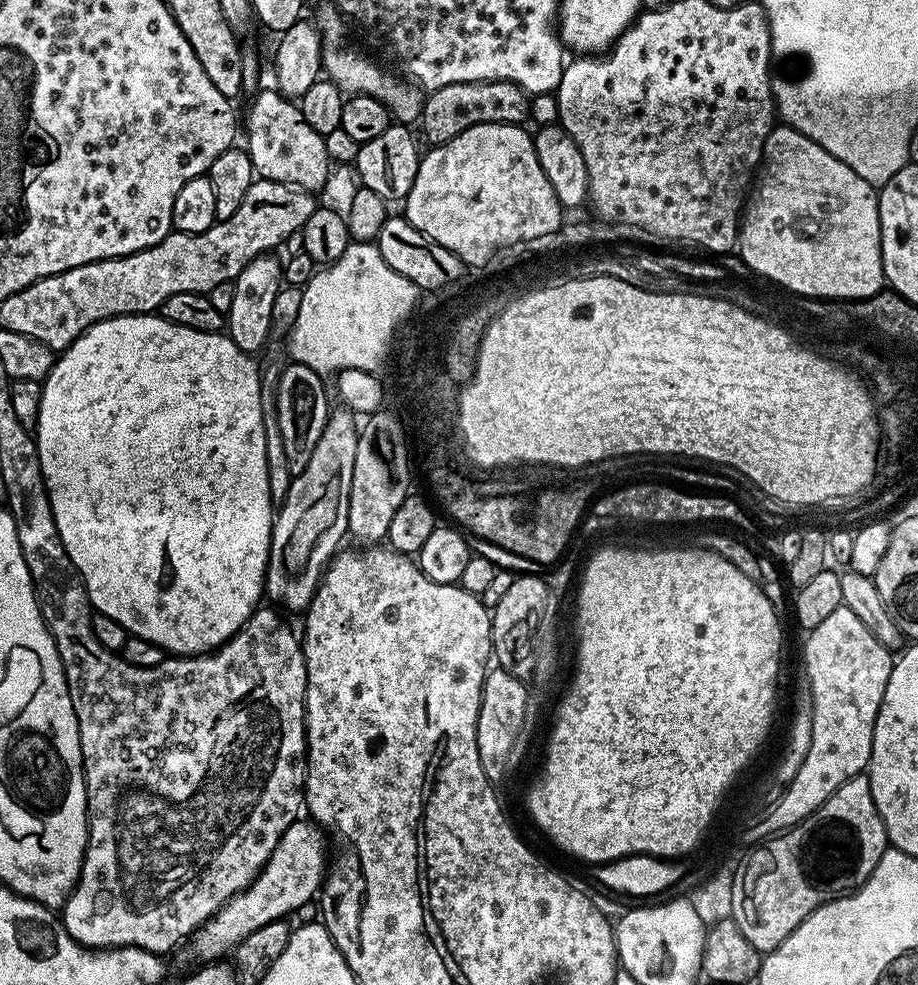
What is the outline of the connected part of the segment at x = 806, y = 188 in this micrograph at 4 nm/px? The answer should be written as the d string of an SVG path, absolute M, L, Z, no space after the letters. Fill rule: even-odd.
M787 126L773 127L764 143L762 160L754 191L738 224L741 261L745 265L748 263L748 268L756 276L764 276L799 297L823 298L831 302L864 300L878 295L886 281L882 266L877 189L858 178L846 162L838 162L834 154L826 154L818 142L810 142L806 134L798 134L798 130Z

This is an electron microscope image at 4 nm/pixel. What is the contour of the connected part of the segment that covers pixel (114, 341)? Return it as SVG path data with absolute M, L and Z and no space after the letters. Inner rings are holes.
M158 314L115 316L90 326L69 348L63 349L55 357L52 369L48 371L48 375L42 381L42 398L40 399L34 435L38 450L38 462L42 466L42 478L50 498L50 510L54 514L54 522L58 526L58 538L62 538L62 546L66 550L70 562L74 562L78 574L84 580L84 589L93 609L106 614L106 618L114 618L114 622L122 625L128 631L129 636L146 638L146 642L154 642L154 646L162 646L165 653L171 654L173 657L203 656L205 652L212 652L216 648L222 647L229 638L238 634L240 627L256 613L266 596L264 579L270 558L274 505L270 498L270 478L266 474L266 426L262 426L262 368L259 368L252 360L255 359L238 346L234 346L234 342L223 331L190 330L190 326L178 326L174 322L163 320Z

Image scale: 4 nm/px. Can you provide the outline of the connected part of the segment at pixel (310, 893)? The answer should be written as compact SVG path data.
M301 818L282 834L280 844L270 854L264 869L257 874L256 881L246 890L239 892L210 919L201 924L190 937L192 952L200 962L216 962L231 953L254 930L275 920L291 917L302 903L315 901L323 889L326 873L330 868L330 852L324 841L325 829L308 818Z

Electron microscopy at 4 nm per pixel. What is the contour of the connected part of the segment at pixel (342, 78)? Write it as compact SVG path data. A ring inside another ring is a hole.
M328 2L328 4L322 5L317 10L316 16L314 15L314 23L320 29L320 37L324 43L323 71L326 73L327 79L334 81L345 94L378 98L401 124L412 126L419 121L420 112L424 108L426 99L425 93L421 89L408 82L399 84L390 73L383 72L378 65L372 64L370 57L363 56L362 53L355 52L352 48L340 48L340 43L344 40L346 20L336 11L335 3Z

